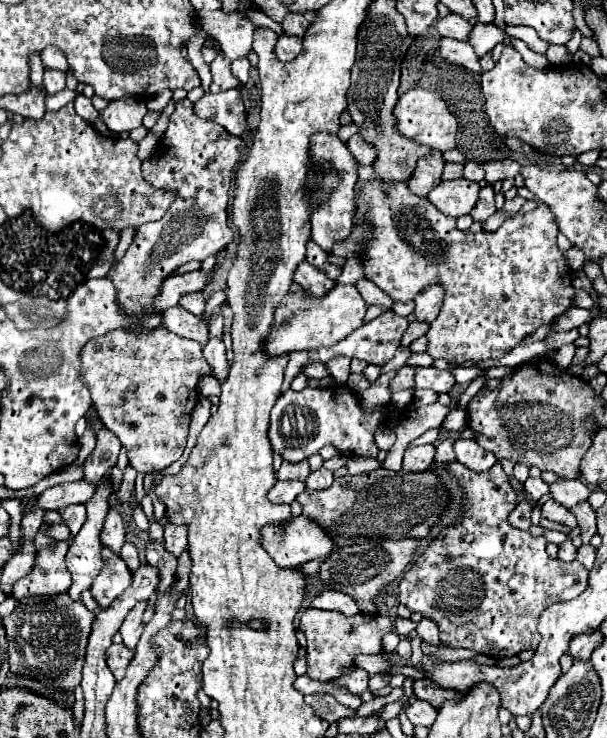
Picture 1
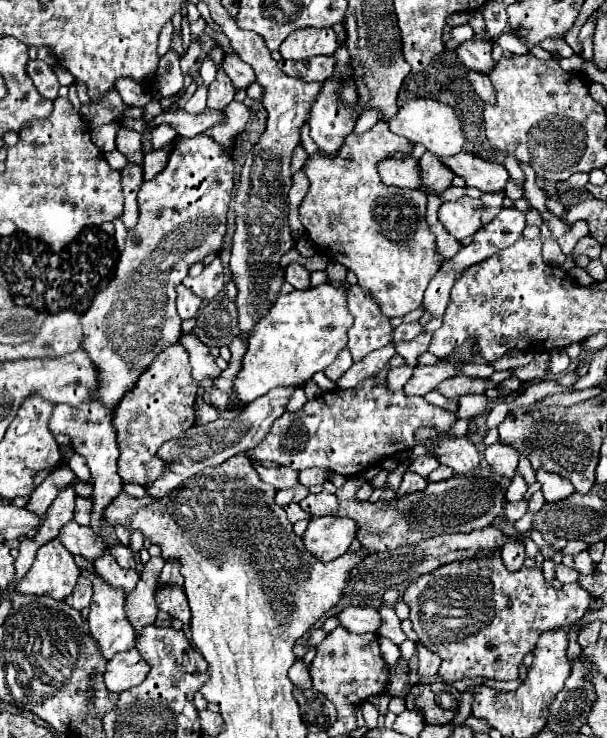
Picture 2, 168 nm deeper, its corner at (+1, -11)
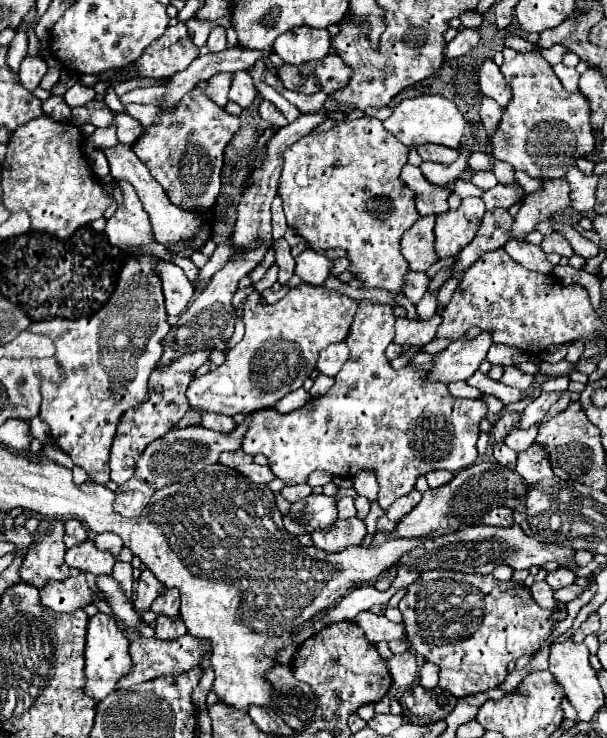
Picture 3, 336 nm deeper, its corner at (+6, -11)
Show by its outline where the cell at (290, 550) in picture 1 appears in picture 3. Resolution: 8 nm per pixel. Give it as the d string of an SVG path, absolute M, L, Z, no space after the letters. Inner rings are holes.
M358 517L352 519L338 519L332 527L312 531L312 543L314 547L326 551L326 553L338 553L350 545L360 545L360 541L366 537L366 525Z

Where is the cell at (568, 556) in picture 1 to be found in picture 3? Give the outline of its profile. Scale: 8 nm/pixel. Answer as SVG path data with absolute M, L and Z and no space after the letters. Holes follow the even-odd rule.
M558 567L556 571L548 573L546 577L546 583L552 587L552 589L560 589L560 587L566 587L566 585L572 585L576 579L576 575L570 571L570 569L564 569L564 567Z

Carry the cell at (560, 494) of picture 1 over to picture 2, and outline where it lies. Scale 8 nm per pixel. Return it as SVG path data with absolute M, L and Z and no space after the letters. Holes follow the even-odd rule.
M537 469L535 471L535 479L541 485L541 491L543 491L545 501L549 501L549 503L561 501L561 499L569 497L575 491L575 487L569 483L569 479L561 477L561 475L551 475L549 471Z

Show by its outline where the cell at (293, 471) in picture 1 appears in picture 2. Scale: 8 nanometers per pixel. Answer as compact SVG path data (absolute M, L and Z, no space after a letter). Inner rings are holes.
M253 459L253 467L257 469L261 481L273 485L275 489L287 489L287 487L295 487L297 483L297 471L293 471L291 467L275 467L275 469L265 469L261 463L257 463L257 459Z

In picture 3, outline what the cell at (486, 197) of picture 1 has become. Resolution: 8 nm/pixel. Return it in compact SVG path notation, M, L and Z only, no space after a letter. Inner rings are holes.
M496 185L494 189L484 191L482 201L486 203L486 209L488 209L488 211L494 211L494 209L508 209L512 203L520 201L520 189Z

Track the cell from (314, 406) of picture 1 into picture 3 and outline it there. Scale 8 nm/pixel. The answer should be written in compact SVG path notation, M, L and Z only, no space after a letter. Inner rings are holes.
M358 301L358 311L346 339L346 345L350 347L350 359L334 377L336 383L330 387L330 391L322 397L310 399L302 409L296 409L288 415L278 415L274 409L256 411L244 435L242 449L248 455L266 455L270 461L270 469L276 477L284 479L286 485L306 483L312 471L352 477L360 469L372 469L378 475L380 487L377 501L384 509L388 509L394 499L398 499L398 495L406 495L408 491L412 491L418 475L434 469L448 469L456 473L472 465L478 457L478 423L486 415L484 401L458 399L450 395L444 383L420 383L420 379L424 377L422 369L416 371L406 367L394 371L384 355L384 349L394 339L394 321L396 317L392 313L392 307L372 301Z

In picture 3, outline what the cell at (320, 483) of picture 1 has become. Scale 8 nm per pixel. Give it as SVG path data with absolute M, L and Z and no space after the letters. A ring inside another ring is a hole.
M308 495L306 499L296 501L288 515L284 515L284 527L294 533L312 533L316 529L330 527L338 519L336 499L326 495Z

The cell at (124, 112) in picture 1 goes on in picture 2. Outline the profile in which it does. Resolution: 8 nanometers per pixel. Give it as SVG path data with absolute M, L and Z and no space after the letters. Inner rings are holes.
M125 127L117 133L117 149L127 157L127 163L141 165L143 163L143 147L141 147L141 135L135 131L129 131Z

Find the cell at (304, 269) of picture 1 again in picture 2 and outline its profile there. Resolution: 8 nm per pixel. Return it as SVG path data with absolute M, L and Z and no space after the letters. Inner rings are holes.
M291 261L285 269L285 281L291 283L295 289L307 289L309 287L309 271L297 263L297 261Z

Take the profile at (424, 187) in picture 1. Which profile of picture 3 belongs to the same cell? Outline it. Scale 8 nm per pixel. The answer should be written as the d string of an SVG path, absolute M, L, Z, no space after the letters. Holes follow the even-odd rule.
M460 149L464 151L464 159L456 159L456 163L452 165L440 165L440 163L420 163L420 169L424 173L424 177L434 183L434 185L444 185L444 183L452 183L454 179L458 179L458 175L466 169L466 161L470 157L468 149Z

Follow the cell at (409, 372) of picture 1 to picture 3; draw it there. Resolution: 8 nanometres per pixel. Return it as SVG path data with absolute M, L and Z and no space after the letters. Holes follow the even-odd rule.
M482 331L476 339L460 337L452 341L444 351L434 355L432 369L426 373L424 383L452 383L472 377L492 345L492 337Z

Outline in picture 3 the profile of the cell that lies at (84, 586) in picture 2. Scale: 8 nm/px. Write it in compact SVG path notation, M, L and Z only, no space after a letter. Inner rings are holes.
M85 573L68 577L60 583L48 583L44 591L40 591L42 605L50 607L58 613L72 613L84 605L92 603L92 590L89 587Z

